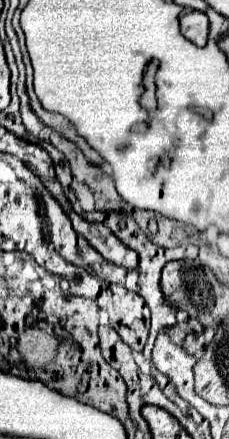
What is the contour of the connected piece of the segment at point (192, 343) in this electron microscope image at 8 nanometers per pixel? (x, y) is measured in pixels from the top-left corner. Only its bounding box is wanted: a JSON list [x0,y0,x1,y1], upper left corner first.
[182,333,206,357]

